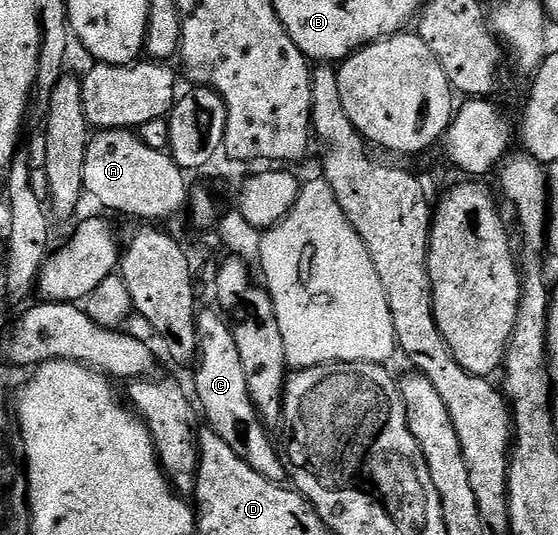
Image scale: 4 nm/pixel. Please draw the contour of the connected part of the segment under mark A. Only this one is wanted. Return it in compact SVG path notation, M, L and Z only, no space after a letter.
M128 129L97 130L88 140L84 189L108 211L133 215L136 221L172 219L190 203L190 186L185 172L172 160L171 154L150 149L139 134Z

